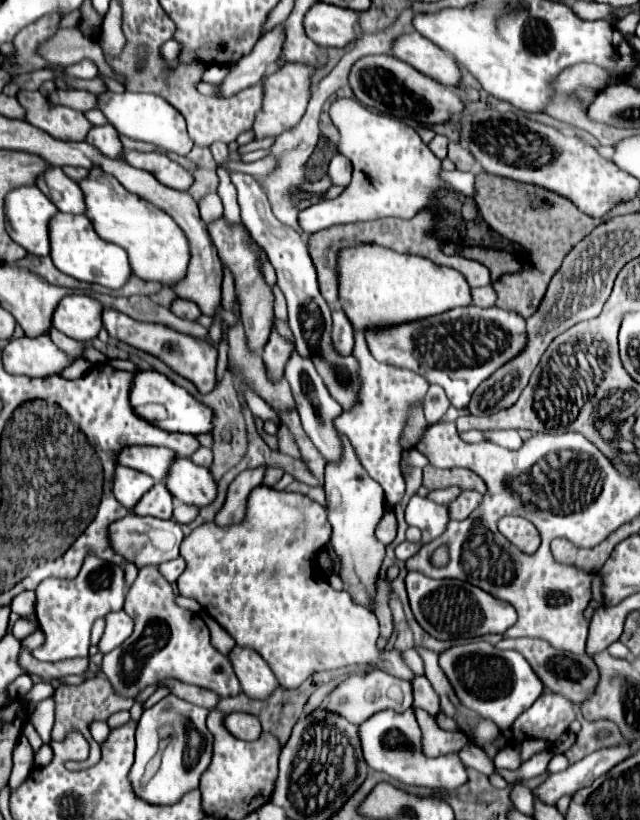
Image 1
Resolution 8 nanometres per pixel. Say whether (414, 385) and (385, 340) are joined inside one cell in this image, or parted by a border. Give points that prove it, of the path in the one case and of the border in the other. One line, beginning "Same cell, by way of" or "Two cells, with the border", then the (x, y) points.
Two cells, with the border (364, 332), (368, 349), (374, 359), (386, 365), (414, 371), (414, 373), (426, 379), (429, 384)

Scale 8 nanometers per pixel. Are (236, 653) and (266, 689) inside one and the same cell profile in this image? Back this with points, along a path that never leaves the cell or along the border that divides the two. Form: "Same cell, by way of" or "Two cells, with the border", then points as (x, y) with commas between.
Same cell, by way of (257, 687)

